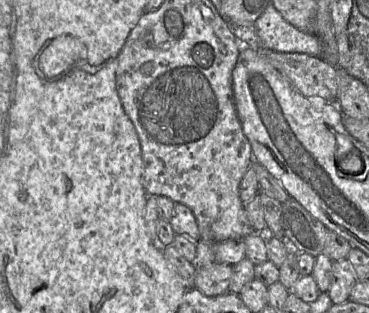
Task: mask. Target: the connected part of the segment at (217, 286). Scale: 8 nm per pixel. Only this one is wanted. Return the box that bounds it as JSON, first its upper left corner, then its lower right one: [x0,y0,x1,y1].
[195,262,233,296]

